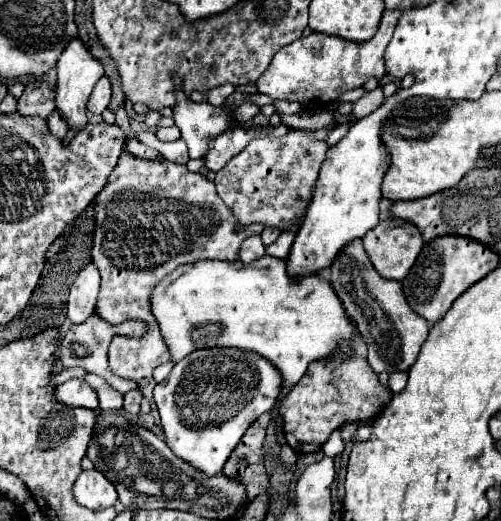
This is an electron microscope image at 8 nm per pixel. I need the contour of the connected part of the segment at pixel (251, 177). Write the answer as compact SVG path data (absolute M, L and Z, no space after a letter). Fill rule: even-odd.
M292 129L274 139L252 139L216 173L214 185L222 201L234 211L242 225L262 223L282 231L292 227L296 217L300 217L308 205L326 151L328 145L314 141L310 131L304 129Z

